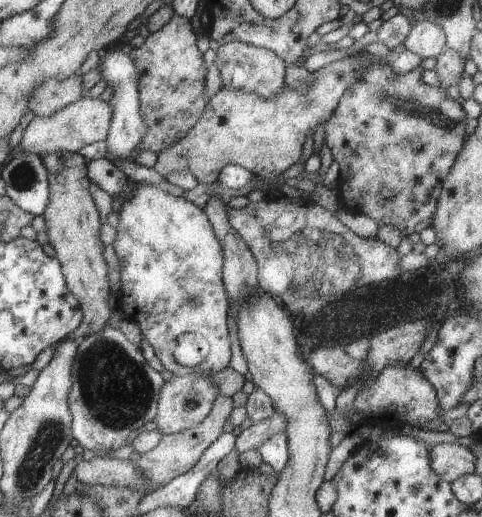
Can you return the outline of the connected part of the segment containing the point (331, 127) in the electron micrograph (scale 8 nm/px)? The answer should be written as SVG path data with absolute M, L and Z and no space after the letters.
M366 49L352 55L365 61L361 80L346 90L337 105L336 112L325 126L325 142L333 153L333 161L340 166L341 181L336 185L340 192L341 206L354 214L364 214L379 226L397 227L406 237L419 233L430 226L436 211L436 201L441 195L444 180L448 177L456 155L461 153L464 143L466 114L458 100L448 97L440 85L426 85L421 66L402 75L395 66L379 64Z

